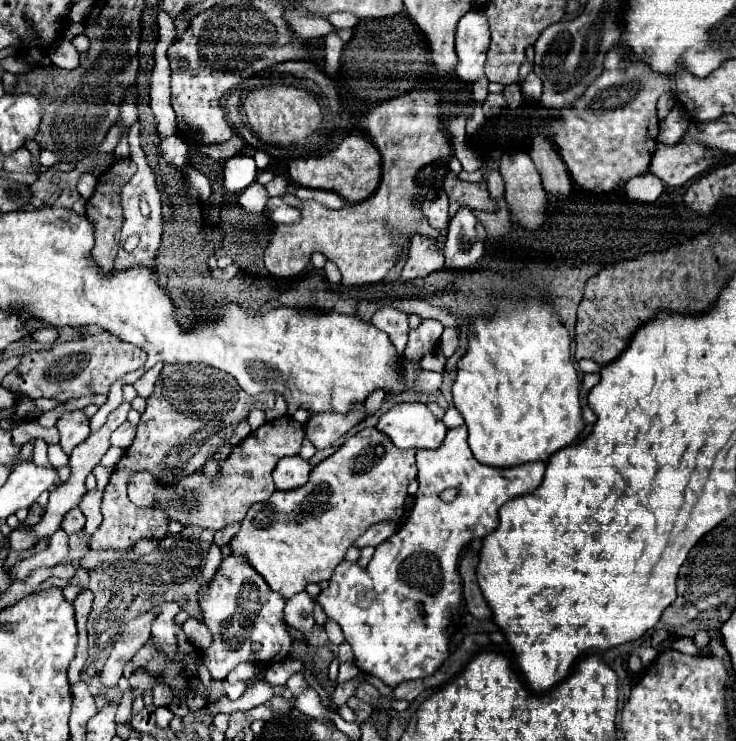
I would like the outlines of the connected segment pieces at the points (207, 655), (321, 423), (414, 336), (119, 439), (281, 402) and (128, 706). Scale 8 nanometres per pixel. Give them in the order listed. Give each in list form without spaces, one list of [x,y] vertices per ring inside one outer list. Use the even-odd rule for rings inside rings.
[[[226,557],[216,571],[208,593],[198,593],[198,603],[202,611],[202,621],[214,635],[212,645],[204,651],[204,665],[208,667],[212,679],[226,679],[226,675],[244,661],[284,661],[290,653],[292,637],[284,619],[286,599],[276,595],[268,583],[240,557]]]
[[[358,405],[354,411],[346,413],[346,415],[340,415],[340,413],[314,413],[310,417],[310,421],[306,423],[306,437],[308,441],[316,447],[316,449],[326,449],[330,447],[334,441],[338,441],[346,431],[350,431],[358,421],[360,417],[364,415],[364,405]]]
[[[424,319],[418,329],[410,331],[410,339],[408,339],[404,357],[410,361],[420,361],[428,351],[432,351],[438,345],[442,331],[444,331],[444,325],[440,321]]]
[[[124,421],[124,423],[112,433],[112,445],[114,445],[114,447],[128,449],[128,447],[132,445],[134,437],[136,437],[136,429],[134,429],[128,421]]]
[[[275,393],[275,396],[276,396],[275,406],[271,411],[267,412],[265,416],[267,421],[272,421],[276,418],[286,415],[287,413],[286,401],[284,397],[282,397],[278,393]]]
[[[131,688],[123,694],[115,718],[117,724],[126,723],[131,719],[132,705],[135,699],[133,693],[134,689]]]

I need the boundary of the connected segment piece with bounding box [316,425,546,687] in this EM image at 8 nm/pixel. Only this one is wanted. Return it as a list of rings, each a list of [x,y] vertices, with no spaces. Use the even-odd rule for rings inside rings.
[[[456,427],[456,429],[448,429],[446,433],[446,439],[442,443],[440,449],[436,451],[428,451],[428,449],[420,449],[416,453],[416,463],[418,463],[418,495],[416,495],[416,501],[414,501],[414,507],[410,511],[410,515],[406,517],[406,521],[398,527],[398,531],[388,537],[384,543],[380,543],[376,547],[376,553],[372,557],[372,561],[366,565],[366,567],[360,567],[356,563],[348,563],[348,561],[342,561],[336,569],[334,569],[334,575],[330,579],[330,585],[328,589],[324,589],[320,595],[318,595],[318,603],[322,605],[322,609],[326,611],[326,615],[330,619],[334,619],[342,631],[344,631],[344,637],[346,641],[352,645],[352,651],[354,651],[354,661],[356,665],[364,671],[364,673],[370,673],[370,675],[376,675],[380,677],[388,687],[398,687],[402,681],[410,681],[410,679],[422,679],[422,677],[430,677],[444,661],[446,657],[450,655],[450,649],[448,649],[448,641],[450,641],[450,635],[456,631],[458,627],[458,619],[460,619],[460,613],[458,613],[458,607],[462,603],[462,579],[458,575],[458,561],[460,561],[460,553],[464,551],[466,543],[474,541],[474,539],[482,539],[484,535],[492,533],[496,527],[498,527],[498,509],[514,499],[514,497],[522,497],[522,495],[528,495],[532,493],[540,483],[542,483],[542,475],[544,475],[544,469],[546,465],[544,463],[526,463],[526,465],[518,465],[518,467],[512,467],[512,469],[496,469],[496,467],[488,467],[488,465],[482,465],[478,463],[472,453],[470,453],[470,447],[468,447],[468,441],[466,441],[466,427]],[[450,487],[460,487],[460,493],[454,501],[446,503],[440,499],[440,493],[444,489],[450,489]]]

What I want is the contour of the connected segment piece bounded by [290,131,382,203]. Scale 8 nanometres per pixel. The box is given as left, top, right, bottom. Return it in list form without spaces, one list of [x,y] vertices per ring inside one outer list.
[[[356,131],[346,137],[338,149],[332,153],[318,157],[318,159],[300,159],[290,163],[290,177],[308,189],[322,189],[322,191],[332,191],[340,195],[346,203],[360,203],[368,197],[374,195],[374,191],[380,185],[380,175],[382,175],[382,159],[378,149],[366,139],[366,143],[360,143],[356,139]]]

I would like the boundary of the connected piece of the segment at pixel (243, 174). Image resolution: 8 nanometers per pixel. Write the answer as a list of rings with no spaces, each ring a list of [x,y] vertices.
[[[234,155],[226,161],[224,165],[224,189],[226,193],[234,195],[240,193],[242,189],[246,189],[248,185],[252,185],[256,181],[258,169],[252,157],[246,155]]]

